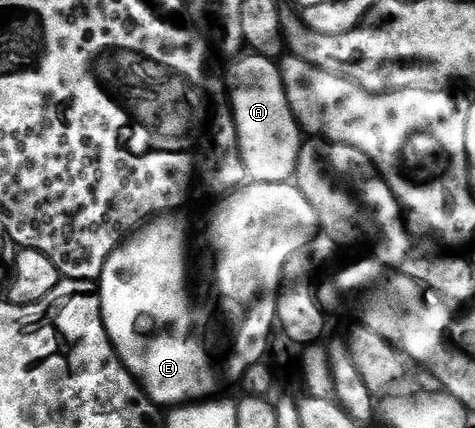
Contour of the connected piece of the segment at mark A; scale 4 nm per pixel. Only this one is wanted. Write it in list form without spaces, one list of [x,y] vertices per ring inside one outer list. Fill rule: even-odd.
[[[247,55],[234,62],[237,62],[232,68],[236,92],[233,90],[230,98],[244,173],[251,183],[289,183],[297,172],[304,134],[290,110],[279,65],[271,57]]]

